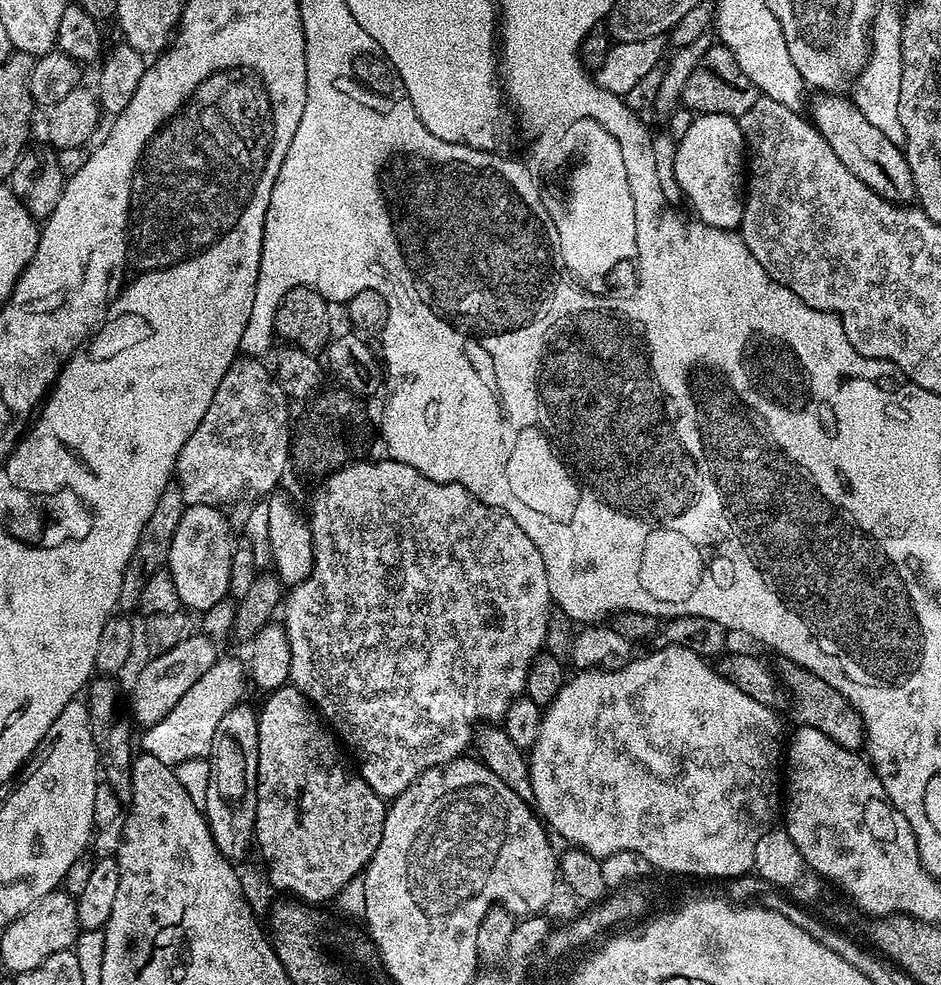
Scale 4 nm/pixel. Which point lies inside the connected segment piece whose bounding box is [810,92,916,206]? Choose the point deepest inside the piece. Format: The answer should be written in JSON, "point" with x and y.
{"point":[863,149]}

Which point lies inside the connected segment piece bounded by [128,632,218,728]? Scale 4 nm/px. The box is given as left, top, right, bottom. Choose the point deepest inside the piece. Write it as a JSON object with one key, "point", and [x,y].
{"point":[163,681]}

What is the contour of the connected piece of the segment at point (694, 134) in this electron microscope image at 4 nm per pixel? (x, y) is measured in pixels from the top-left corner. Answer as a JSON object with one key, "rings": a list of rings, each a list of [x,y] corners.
{"rings":[[[717,112],[697,115],[690,130],[682,134],[675,147],[676,161],[672,164],[672,172],[676,175],[677,186],[692,203],[696,211],[693,213],[703,224],[739,229],[746,195],[746,145],[739,119]]]}

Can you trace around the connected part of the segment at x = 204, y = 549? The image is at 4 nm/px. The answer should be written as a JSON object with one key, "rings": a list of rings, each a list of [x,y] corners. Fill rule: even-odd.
{"rings":[[[211,504],[187,505],[170,546],[168,573],[174,578],[181,605],[196,614],[203,614],[214,602],[228,596],[230,540],[228,544],[228,520],[220,510]]]}

